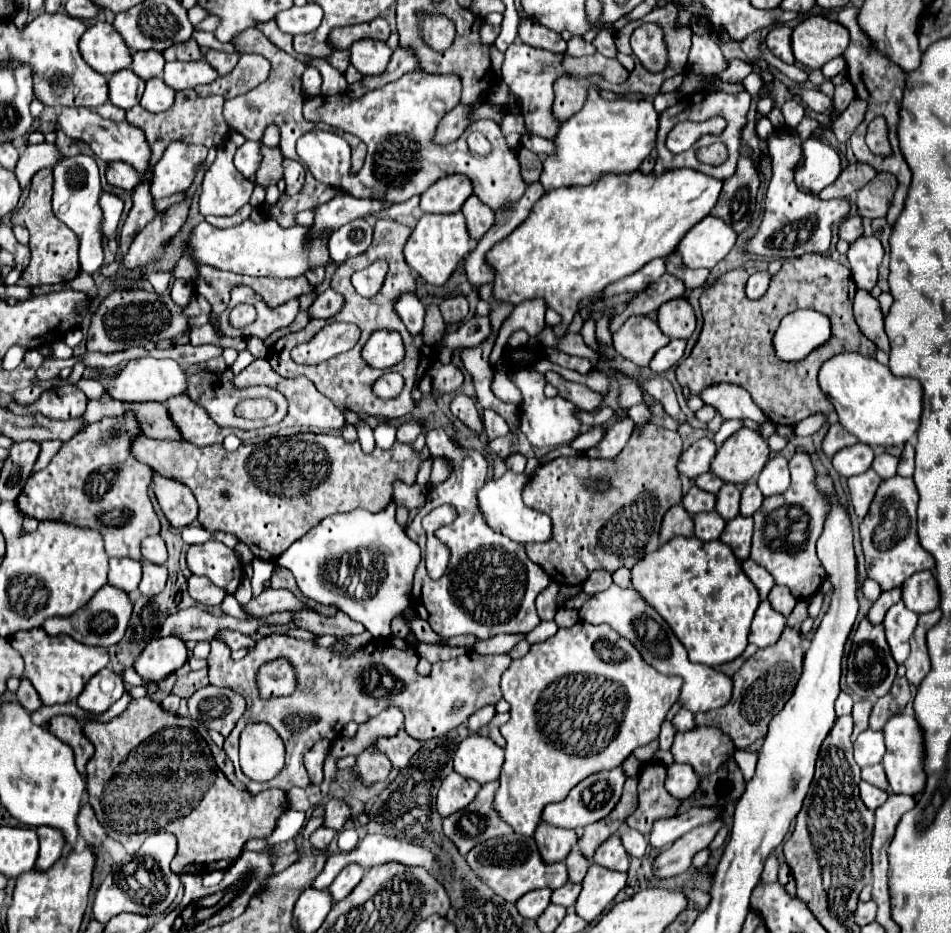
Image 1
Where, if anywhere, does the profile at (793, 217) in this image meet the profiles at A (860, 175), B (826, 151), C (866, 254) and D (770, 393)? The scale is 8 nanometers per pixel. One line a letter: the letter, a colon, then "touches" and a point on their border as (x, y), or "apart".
A: touches (832, 198)
B: touches (798, 188)
C: apart
D: touches (806, 254)

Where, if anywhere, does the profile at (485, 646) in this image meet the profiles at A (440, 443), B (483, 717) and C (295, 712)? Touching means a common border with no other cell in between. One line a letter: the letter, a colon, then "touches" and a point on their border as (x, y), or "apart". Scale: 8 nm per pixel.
A: touches (501, 633)
B: apart
C: touches (487, 654)

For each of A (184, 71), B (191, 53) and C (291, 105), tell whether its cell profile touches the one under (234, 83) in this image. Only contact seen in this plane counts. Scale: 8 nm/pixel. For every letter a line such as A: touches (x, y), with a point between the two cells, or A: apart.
A: touches (207, 83)
B: apart
C: touches (261, 81)

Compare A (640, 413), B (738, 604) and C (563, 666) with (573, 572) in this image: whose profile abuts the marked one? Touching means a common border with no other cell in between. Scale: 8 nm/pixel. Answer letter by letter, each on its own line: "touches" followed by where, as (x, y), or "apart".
A: touches (642, 426)
B: touches (644, 556)
C: apart

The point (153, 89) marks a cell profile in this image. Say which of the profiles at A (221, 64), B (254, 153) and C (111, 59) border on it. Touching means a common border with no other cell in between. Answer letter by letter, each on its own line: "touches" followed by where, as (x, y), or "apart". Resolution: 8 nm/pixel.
A: apart
B: apart
C: apart

